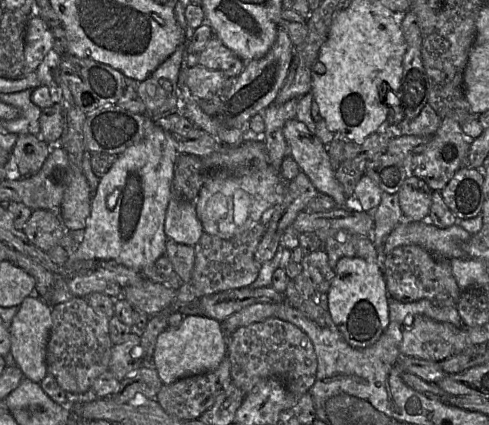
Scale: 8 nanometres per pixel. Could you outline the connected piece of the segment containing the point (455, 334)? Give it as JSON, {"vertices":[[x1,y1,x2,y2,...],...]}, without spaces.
{"vertices":[[416,315,410,326,402,326,399,351,402,356,439,362,461,353,469,346,464,326,456,327]]}

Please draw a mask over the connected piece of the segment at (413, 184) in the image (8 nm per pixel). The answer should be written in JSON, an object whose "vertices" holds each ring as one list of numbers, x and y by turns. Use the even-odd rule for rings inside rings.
{"vertices":[[408,176,397,193,404,219,427,221,433,192,422,179]]}

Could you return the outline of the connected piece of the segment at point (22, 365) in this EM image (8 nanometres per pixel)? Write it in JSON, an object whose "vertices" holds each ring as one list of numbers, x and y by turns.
{"vertices":[[36,295,28,296,23,300,9,326,11,339,10,354,24,376,38,384,48,374,46,348,51,327,51,306]]}

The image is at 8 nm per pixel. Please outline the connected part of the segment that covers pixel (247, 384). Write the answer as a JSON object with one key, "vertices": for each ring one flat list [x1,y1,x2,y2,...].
{"vertices":[[277,317,240,327,227,335,227,358,231,364,232,383,241,389,245,396,262,380,277,378,283,382,291,397,296,399,309,392,316,379,317,357,310,338,299,327]]}

